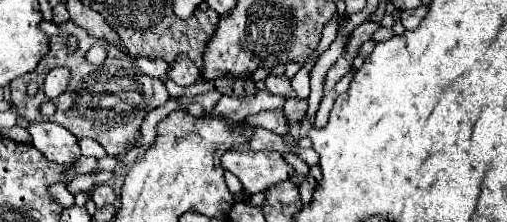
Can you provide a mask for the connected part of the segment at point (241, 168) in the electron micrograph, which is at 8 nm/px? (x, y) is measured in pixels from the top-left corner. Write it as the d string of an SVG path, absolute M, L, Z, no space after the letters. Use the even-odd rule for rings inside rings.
M226 152L220 160L222 168L232 172L244 186L248 196L264 192L268 186L292 178L294 168L282 158L280 152Z

